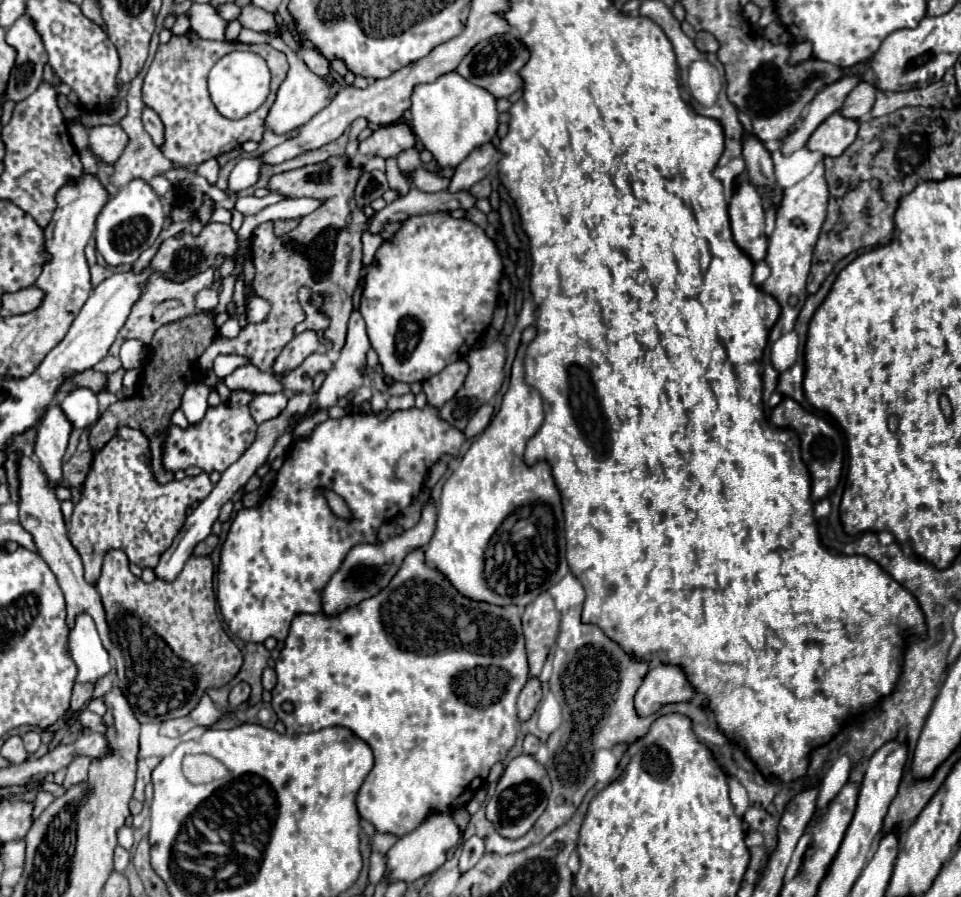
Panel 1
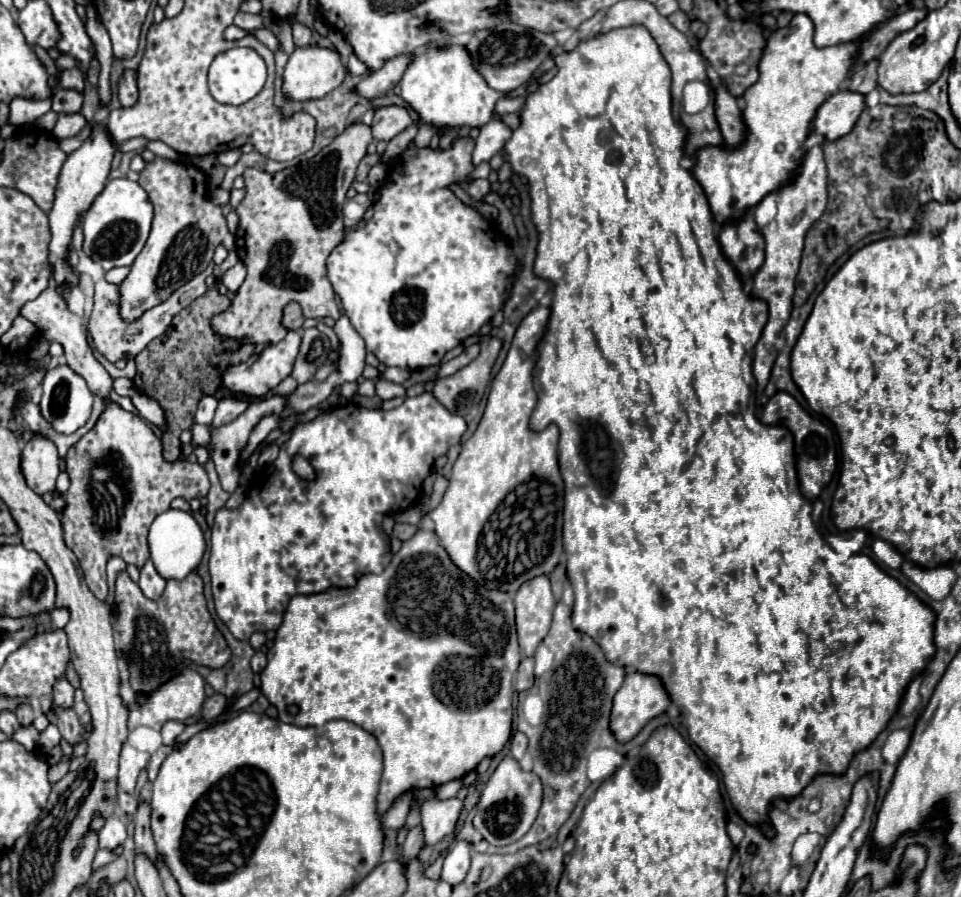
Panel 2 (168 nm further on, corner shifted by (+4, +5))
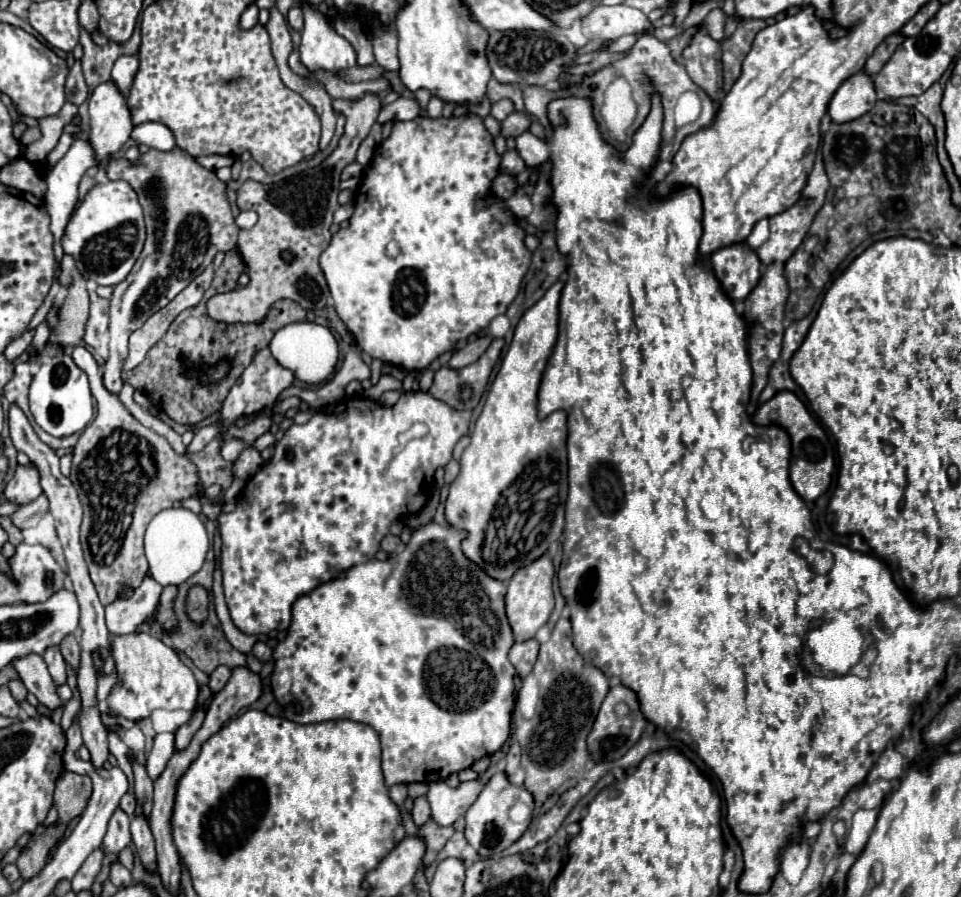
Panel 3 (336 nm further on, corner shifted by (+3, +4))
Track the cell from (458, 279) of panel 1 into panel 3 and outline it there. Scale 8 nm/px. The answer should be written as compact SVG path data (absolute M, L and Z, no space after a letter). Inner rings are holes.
M465 113L459 117L439 117L431 119L425 115L419 115L417 119L405 121L405 123L395 123L391 129L391 135L381 141L365 169L365 175L355 191L355 211L349 219L347 229L339 229L333 237L329 247L321 253L321 269L325 273L331 297L333 297L333 307L341 321L347 325L347 329L355 335L357 345L369 353L373 359L381 359L383 363L403 367L407 371L413 369L423 369L431 361L435 361L439 355L445 351L451 351L451 347L467 339L473 333L479 333L489 327L491 319L505 313L509 303L517 297L517 291L521 287L521 279L525 277L527 269L530 268L532 253L525 247L525 229L519 225L521 217L513 215L513 211L507 207L507 203L499 197L491 195L491 181L499 175L499 165L501 165L501 155L493 147L493 137L485 129L483 119L475 113ZM397 241L399 243L399 255L389 257L385 253L387 243Z

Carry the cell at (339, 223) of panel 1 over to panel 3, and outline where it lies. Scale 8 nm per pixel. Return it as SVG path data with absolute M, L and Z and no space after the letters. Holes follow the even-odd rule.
M365 93L355 101L333 101L333 109L347 117L345 133L339 139L337 149L313 169L307 169L295 177L289 177L275 185L261 185L257 181L245 181L237 191L237 207L241 211L253 209L259 221L253 229L241 229L239 253L249 267L249 285L233 289L229 293L213 295L207 301L209 317L223 323L261 323L269 307L279 299L293 299L305 309L323 309L327 305L329 287L319 267L319 255L329 245L333 213L339 207L339 175L343 167L355 161L359 143L369 135L371 125L381 111L381 99L377 93Z

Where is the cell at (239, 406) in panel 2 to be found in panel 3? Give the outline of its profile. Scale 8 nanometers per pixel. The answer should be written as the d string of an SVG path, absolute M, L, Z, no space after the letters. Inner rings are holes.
M211 423L211 425L207 425L207 427L197 429L193 441L187 445L187 453L199 453L199 451L217 435L217 429L219 429L217 423Z

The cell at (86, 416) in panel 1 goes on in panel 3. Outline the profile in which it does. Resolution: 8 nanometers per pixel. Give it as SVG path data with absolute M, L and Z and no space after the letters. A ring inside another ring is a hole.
M55 355L41 363L29 385L29 407L37 425L53 437L67 437L83 431L93 419L93 395L87 375L73 363L71 355Z

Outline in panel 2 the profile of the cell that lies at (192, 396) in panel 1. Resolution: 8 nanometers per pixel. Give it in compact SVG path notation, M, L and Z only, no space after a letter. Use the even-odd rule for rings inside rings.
M192 424L192 442L190 442L188 448L184 446L184 456L192 454L192 448L194 448L196 444L198 444L198 446L208 446L208 444L210 444L210 428L208 428L208 426Z

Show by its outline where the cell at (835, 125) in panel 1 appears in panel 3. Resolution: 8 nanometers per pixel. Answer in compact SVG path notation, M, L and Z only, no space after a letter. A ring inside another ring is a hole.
M859 71L851 75L833 95L829 103L829 115L835 123L853 121L873 109L877 97L871 75Z

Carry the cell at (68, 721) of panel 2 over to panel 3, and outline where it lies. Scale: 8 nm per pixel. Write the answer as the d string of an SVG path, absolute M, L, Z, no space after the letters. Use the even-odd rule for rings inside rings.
M25 655L25 659L13 659L13 667L17 669L27 691L31 691L39 699L39 703L49 709L63 705L41 655Z

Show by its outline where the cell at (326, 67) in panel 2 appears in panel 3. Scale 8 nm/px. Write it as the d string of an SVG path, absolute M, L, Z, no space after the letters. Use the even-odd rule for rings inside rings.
M303 1L305 13L305 27L301 39L301 61L307 69L327 69L327 71L341 71L357 65L357 53L353 45L341 37L331 21L317 11L313 5Z

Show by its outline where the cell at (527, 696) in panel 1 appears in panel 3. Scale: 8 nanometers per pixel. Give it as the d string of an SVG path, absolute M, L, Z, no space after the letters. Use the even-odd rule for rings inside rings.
M529 639L525 643L515 643L509 651L509 659L513 663L513 667L517 669L519 677L525 677L531 673L535 661L537 661L537 653L539 653L539 643L537 639Z

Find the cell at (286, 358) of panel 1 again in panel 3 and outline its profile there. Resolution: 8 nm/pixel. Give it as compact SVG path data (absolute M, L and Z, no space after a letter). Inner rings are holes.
M261 349L261 351L253 357L251 365L243 371L243 375L235 381L235 385L231 387L227 399L223 401L223 407L221 407L221 411L219 411L219 421L217 421L217 423L219 423L219 429L227 427L229 423L235 423L239 417L255 415L255 413L261 413L261 411L267 409L267 407L273 407L277 395L279 395L283 389L291 387L293 379L295 379L295 375L293 375L289 369L283 369L283 367L273 359L273 355L271 355L269 349Z

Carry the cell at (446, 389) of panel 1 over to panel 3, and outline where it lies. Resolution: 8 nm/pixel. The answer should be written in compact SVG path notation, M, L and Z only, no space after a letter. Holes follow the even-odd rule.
M485 335L485 337L477 337L475 341L467 343L461 351L457 351L457 353L451 357L449 367L461 369L461 367L465 367L465 365L469 365L469 363L475 363L475 361L485 353L485 349L489 347L491 341L493 341L493 337Z

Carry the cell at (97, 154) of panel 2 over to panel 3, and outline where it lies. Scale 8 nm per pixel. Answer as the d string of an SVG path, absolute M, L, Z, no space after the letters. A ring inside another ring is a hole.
M107 81L95 87L93 95L89 97L89 115L89 141L95 149L97 159L105 161L123 147L133 131L127 99L119 91L115 81Z

